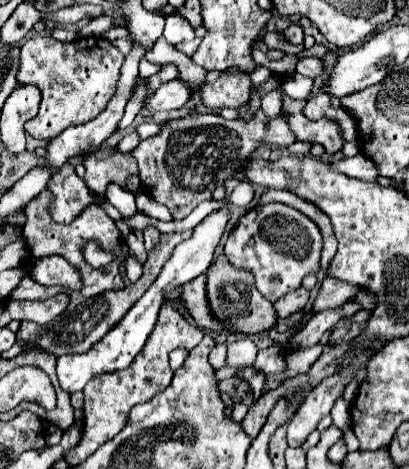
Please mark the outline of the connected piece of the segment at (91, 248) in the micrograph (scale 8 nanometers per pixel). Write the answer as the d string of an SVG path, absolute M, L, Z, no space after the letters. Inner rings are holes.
M85 243L83 255L85 255L85 259L87 259L93 267L103 267L103 265L105 265L105 251L103 251L97 243Z

